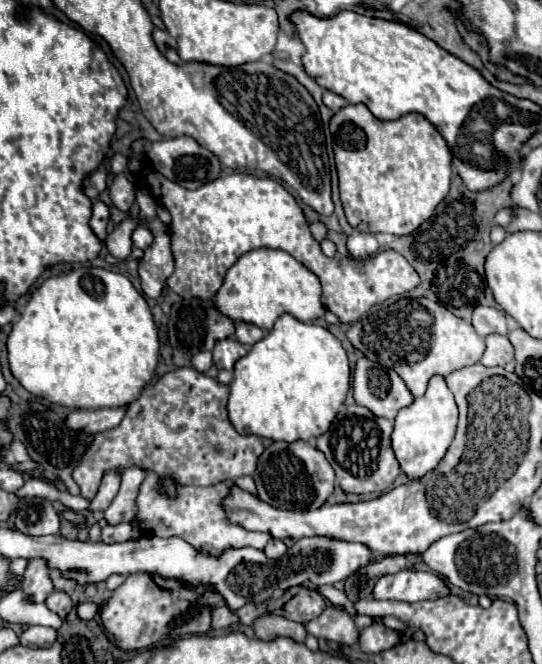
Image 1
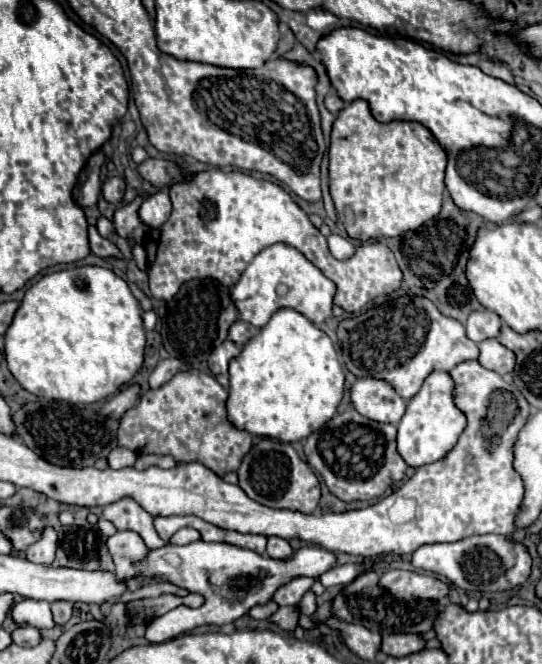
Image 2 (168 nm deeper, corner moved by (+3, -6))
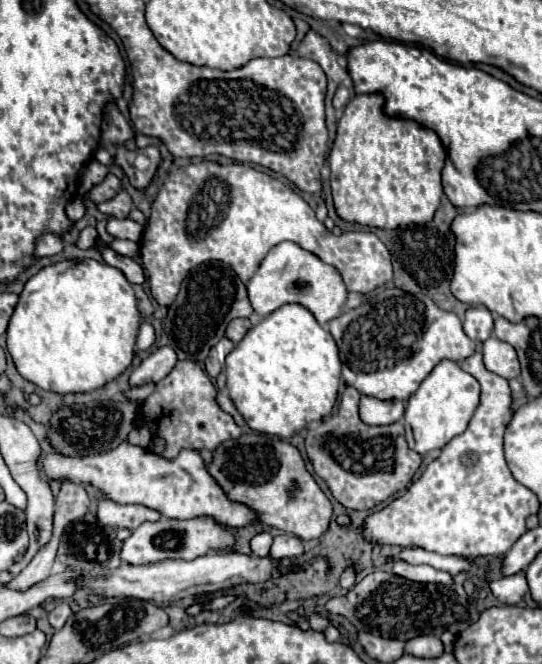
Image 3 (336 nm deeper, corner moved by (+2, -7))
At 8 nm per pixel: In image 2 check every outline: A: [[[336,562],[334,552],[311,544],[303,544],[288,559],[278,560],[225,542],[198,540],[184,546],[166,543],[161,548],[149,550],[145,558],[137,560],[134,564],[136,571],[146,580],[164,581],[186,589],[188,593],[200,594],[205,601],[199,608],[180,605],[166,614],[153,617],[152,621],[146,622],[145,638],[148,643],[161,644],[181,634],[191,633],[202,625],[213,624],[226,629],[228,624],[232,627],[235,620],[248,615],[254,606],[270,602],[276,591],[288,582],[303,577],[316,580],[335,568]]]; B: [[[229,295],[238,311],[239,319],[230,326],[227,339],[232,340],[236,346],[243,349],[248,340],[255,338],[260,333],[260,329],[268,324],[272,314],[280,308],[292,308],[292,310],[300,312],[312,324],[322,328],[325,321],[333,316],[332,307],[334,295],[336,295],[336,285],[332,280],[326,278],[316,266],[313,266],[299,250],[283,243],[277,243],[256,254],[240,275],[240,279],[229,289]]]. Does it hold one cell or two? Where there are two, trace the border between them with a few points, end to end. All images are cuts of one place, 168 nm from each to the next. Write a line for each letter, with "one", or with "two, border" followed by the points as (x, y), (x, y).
A: one
B: two, border (239, 319), (243, 319), (259, 329)

